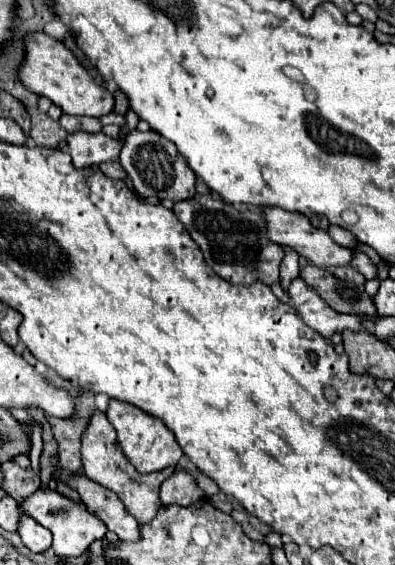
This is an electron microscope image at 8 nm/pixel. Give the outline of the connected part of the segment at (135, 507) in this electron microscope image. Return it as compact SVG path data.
M96 411L90 417L90 427L86 427L86 435L82 435L82 465L84 465L84 475L88 479L92 479L94 483L112 489L120 501L124 503L126 511L138 519L138 523L150 523L156 517L156 511L162 507L158 493L160 493L160 485L164 479L168 479L174 473L174 467L166 467L162 471L156 473L146 473L140 475L132 463L124 457L120 445L116 443L116 431L114 427L108 423L106 415L102 411Z

